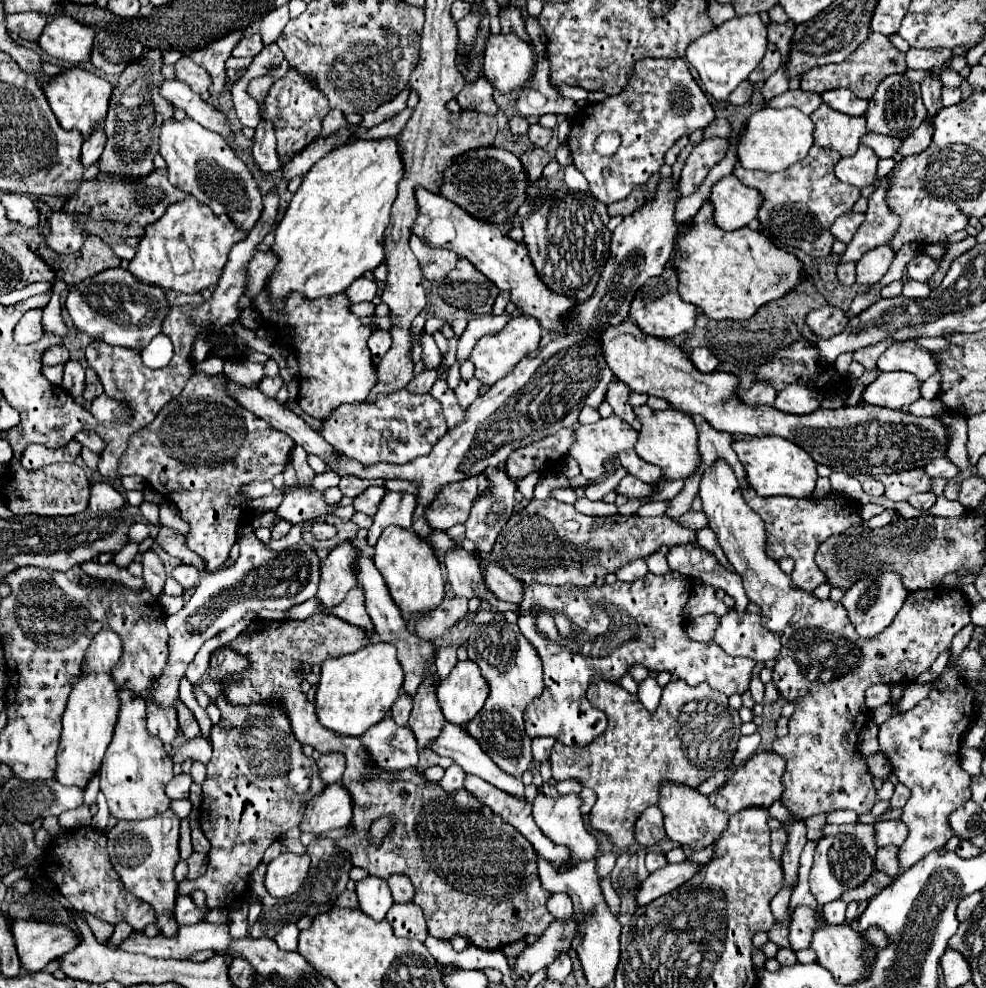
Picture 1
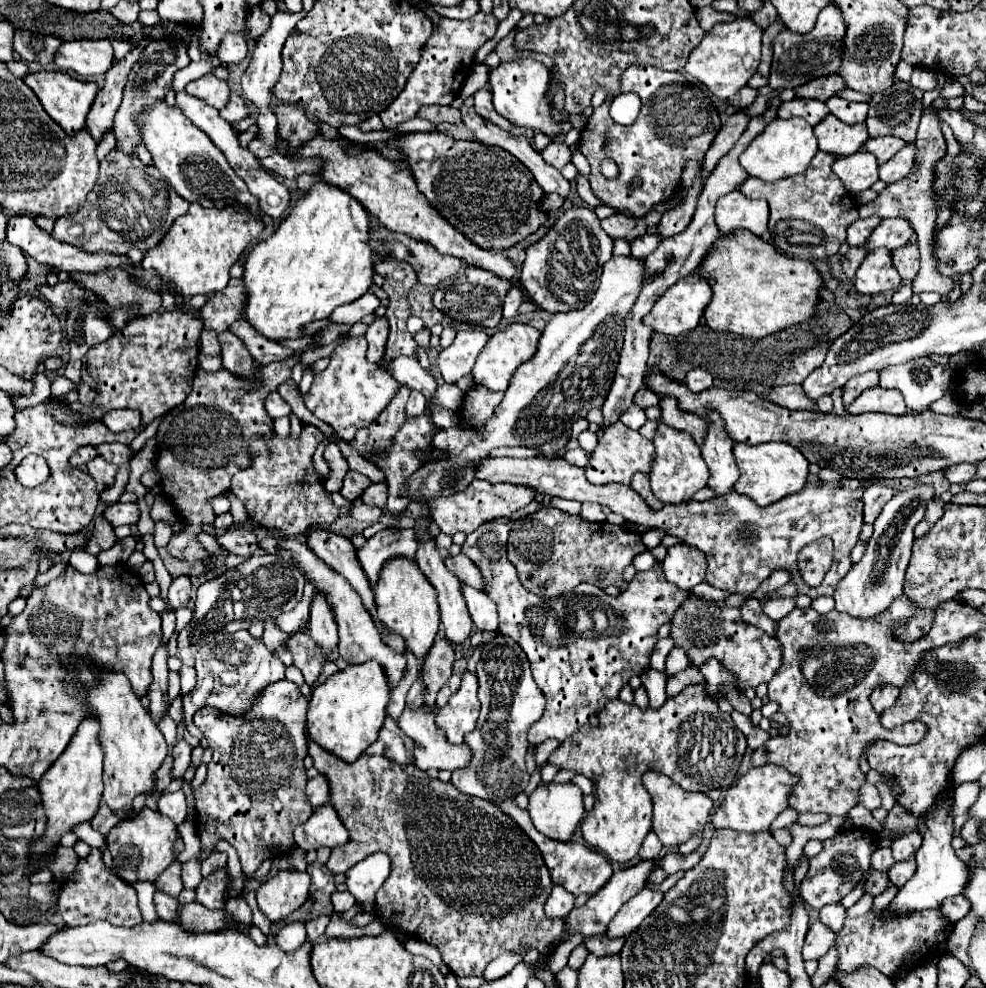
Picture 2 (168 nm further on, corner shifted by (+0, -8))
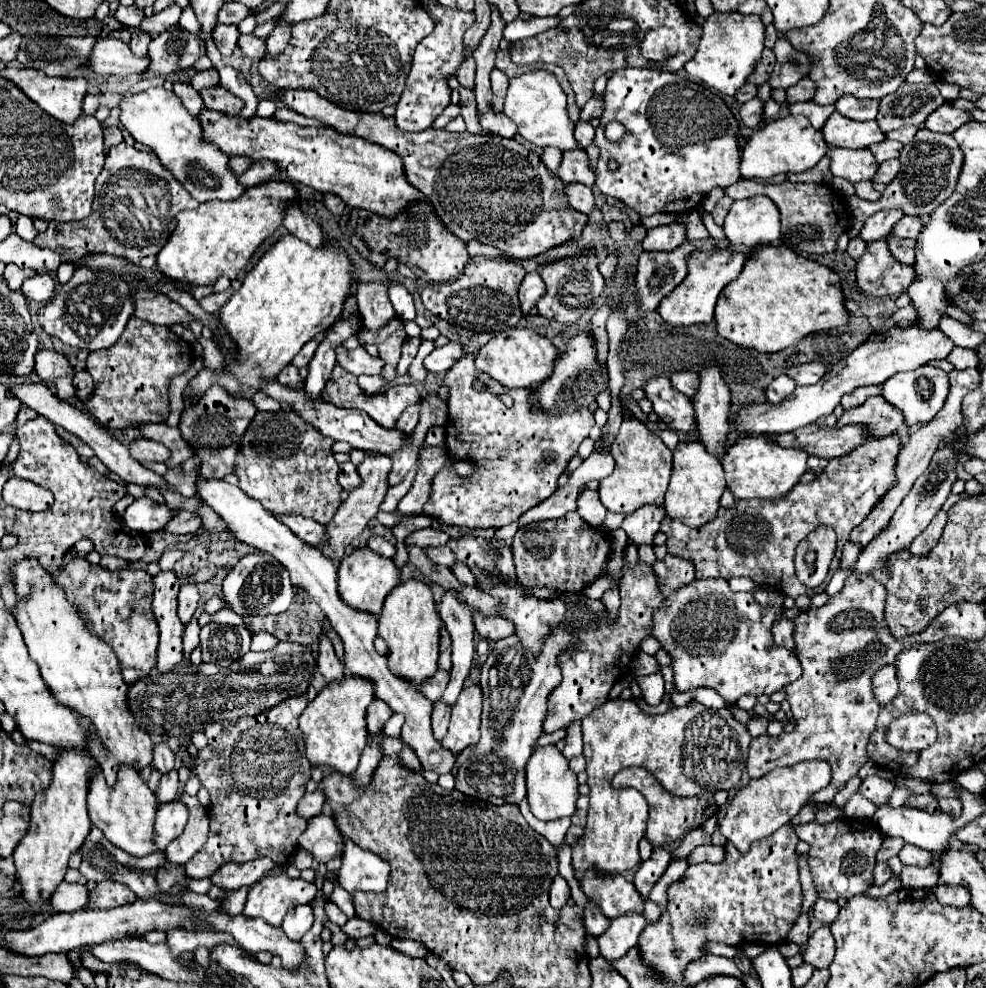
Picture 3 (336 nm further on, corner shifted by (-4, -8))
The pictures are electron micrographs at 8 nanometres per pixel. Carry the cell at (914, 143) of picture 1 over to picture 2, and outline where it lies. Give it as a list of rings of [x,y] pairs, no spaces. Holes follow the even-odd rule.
[[[906,143],[890,161],[880,167],[880,179],[886,183],[894,183],[910,173],[914,167],[914,143]]]

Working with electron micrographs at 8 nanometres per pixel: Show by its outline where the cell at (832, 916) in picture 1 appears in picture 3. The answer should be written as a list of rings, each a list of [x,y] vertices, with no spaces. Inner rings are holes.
[[[818,899],[812,907],[812,917],[818,919],[824,925],[830,925],[836,917],[838,917],[838,905],[834,901],[826,901],[826,899]]]

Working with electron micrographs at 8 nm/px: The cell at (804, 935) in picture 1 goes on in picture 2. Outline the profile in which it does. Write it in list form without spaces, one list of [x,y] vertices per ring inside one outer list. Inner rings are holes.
[[[814,921],[806,933],[806,941],[804,941],[804,949],[802,949],[804,959],[818,961],[834,945],[834,937],[836,937],[836,933],[830,927],[822,925],[822,921]]]

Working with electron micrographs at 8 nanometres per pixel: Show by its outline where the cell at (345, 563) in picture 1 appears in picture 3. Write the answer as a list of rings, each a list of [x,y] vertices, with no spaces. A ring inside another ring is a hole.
[[[326,635],[320,639],[320,647],[318,647],[318,671],[324,675],[326,683],[340,681],[344,677],[344,665],[336,657],[334,647]]]

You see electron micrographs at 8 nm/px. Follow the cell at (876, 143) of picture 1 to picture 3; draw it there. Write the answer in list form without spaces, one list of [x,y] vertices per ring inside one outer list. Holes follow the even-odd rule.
[[[886,139],[886,141],[880,141],[880,143],[870,145],[868,149],[872,151],[872,155],[874,155],[874,159],[876,159],[878,163],[884,163],[884,161],[888,161],[888,159],[898,159],[898,157],[900,157],[902,143],[900,143],[900,141],[890,141],[890,139]]]

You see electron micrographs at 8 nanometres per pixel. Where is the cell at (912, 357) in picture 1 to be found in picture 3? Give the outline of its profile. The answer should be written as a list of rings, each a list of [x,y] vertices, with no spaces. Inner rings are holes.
[[[922,365],[910,373],[898,373],[898,375],[890,377],[882,387],[884,387],[884,391],[882,391],[884,399],[902,411],[904,423],[910,427],[916,423],[932,421],[934,415],[942,409],[942,405],[948,397],[948,373],[944,373],[942,369],[932,367],[932,365]]]

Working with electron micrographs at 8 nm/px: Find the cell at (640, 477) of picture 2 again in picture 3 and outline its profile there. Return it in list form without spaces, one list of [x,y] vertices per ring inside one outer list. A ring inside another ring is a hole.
[[[646,505],[642,509],[636,509],[634,513],[630,513],[628,517],[624,517],[622,521],[622,529],[628,535],[628,541],[636,547],[642,545],[652,545],[654,535],[660,529],[660,521],[666,517],[664,509],[654,507],[654,505]]]

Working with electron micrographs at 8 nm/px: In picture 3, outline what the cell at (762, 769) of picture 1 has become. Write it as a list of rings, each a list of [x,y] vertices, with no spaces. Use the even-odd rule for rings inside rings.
[[[814,759],[814,761],[802,761],[792,767],[774,769],[762,779],[750,781],[730,799],[726,815],[720,823],[720,833],[736,849],[742,849],[742,853],[746,853],[750,849],[750,843],[764,839],[782,825],[790,823],[790,819],[810,801],[810,797],[830,783],[830,773],[832,769],[826,761]]]

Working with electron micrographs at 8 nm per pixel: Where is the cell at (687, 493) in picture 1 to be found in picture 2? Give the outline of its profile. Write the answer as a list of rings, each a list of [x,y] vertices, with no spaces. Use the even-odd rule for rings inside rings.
[[[650,527],[650,529],[642,535],[642,543],[644,543],[648,549],[654,549],[656,545],[662,543],[662,537],[664,537],[664,535],[666,535],[664,529],[654,529],[654,527]]]

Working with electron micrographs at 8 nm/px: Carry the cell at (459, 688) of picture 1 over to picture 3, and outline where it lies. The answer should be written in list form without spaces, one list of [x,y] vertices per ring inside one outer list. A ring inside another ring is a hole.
[[[478,685],[462,689],[458,703],[452,709],[448,733],[442,739],[442,745],[460,753],[464,747],[474,745],[480,739],[480,711],[482,711],[482,691]]]

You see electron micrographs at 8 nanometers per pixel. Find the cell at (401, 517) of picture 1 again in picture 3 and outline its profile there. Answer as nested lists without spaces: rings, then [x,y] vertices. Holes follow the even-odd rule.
[[[358,549],[352,555],[344,557],[338,567],[338,595],[346,605],[354,605],[354,609],[364,609],[366,613],[380,615],[386,595],[400,583],[400,571],[396,569],[392,559],[380,557],[374,551]]]

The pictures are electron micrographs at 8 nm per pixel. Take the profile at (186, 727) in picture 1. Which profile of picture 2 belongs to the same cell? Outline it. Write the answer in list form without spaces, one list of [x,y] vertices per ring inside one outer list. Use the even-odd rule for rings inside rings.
[[[180,739],[174,749],[172,749],[172,757],[174,757],[174,767],[172,767],[172,777],[178,779],[186,773],[188,765],[190,765],[190,757],[192,757],[192,745],[186,743],[184,739]]]

